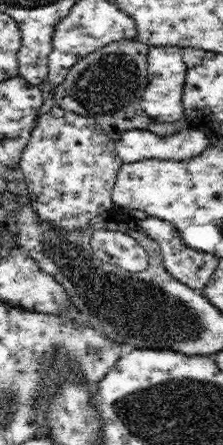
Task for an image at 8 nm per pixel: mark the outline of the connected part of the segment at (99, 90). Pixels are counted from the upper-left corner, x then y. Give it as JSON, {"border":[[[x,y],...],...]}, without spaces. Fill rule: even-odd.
{"border":[[[138,39],[120,40],[103,46],[84,59],[78,59],[67,72],[64,82],[54,89],[55,102],[66,111],[75,112],[96,121],[110,140],[118,140],[124,132],[134,128],[146,130],[152,120],[140,104],[148,84],[148,54],[150,47]]]}

